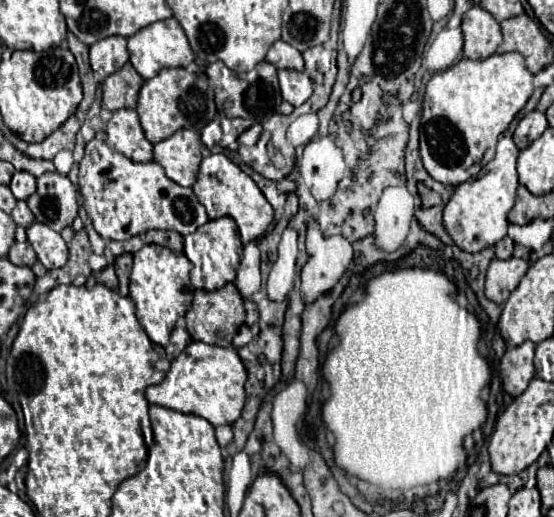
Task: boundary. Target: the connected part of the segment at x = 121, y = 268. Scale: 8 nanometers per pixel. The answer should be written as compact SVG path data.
M121 254L115 260L115 272L119 276L119 294L129 296L129 274L133 268L133 256L131 254Z

